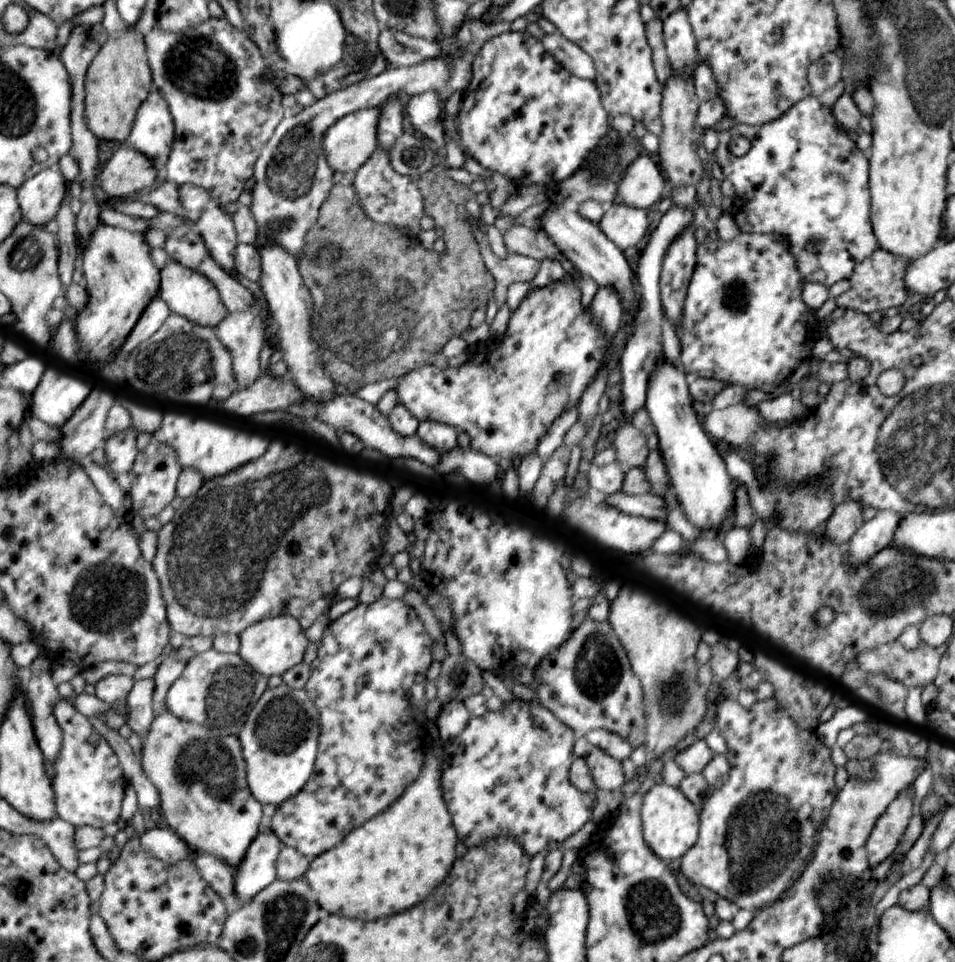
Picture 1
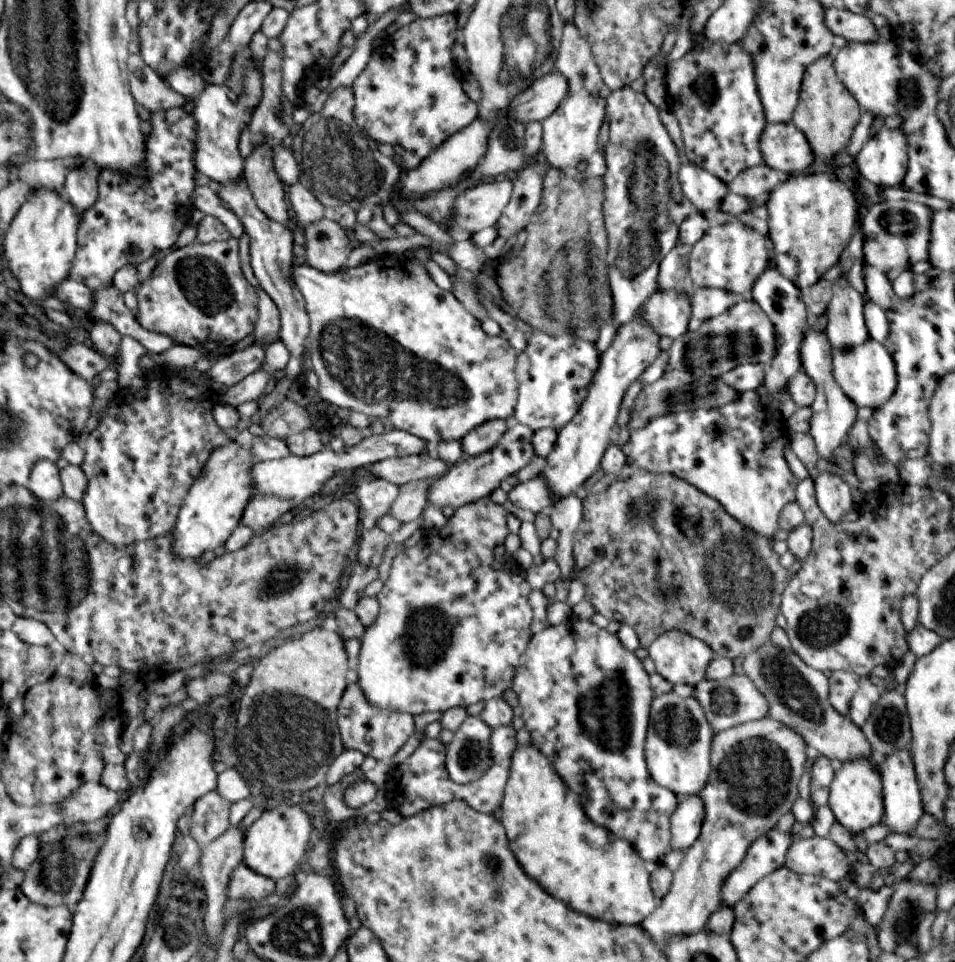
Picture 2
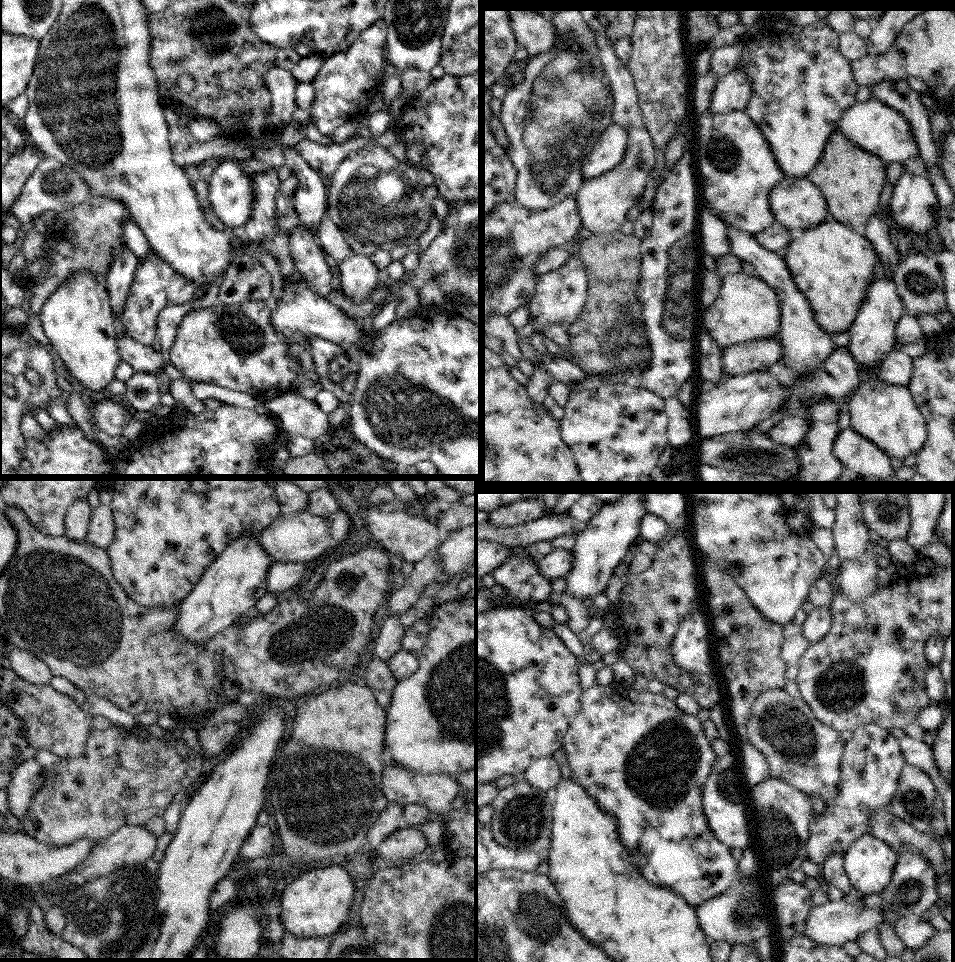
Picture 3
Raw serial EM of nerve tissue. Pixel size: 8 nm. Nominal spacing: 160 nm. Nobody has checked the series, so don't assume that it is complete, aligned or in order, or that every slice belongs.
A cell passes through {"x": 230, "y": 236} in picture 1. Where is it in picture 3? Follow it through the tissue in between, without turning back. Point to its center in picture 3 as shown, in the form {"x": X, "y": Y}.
{"x": 711, "y": 236}

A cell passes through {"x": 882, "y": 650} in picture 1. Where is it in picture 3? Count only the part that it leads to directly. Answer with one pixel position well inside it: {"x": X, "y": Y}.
{"x": 55, "y": 722}

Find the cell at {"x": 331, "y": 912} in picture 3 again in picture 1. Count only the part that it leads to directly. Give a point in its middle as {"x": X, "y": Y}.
{"x": 670, "y": 825}

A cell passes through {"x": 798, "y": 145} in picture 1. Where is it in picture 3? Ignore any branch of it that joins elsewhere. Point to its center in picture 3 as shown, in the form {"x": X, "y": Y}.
{"x": 156, "y": 285}

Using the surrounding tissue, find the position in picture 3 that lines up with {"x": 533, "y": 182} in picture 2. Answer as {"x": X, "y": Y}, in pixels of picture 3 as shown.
{"x": 588, "y": 246}

